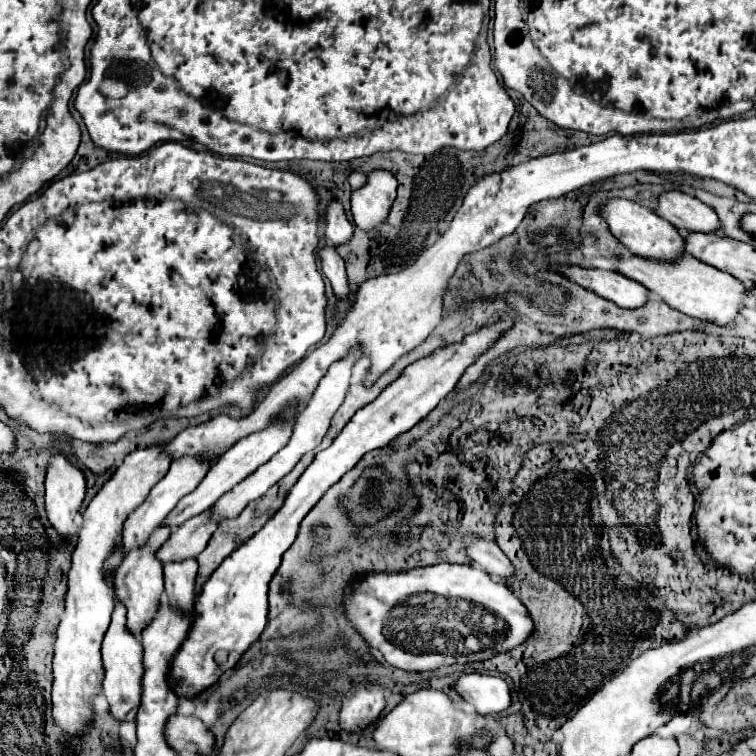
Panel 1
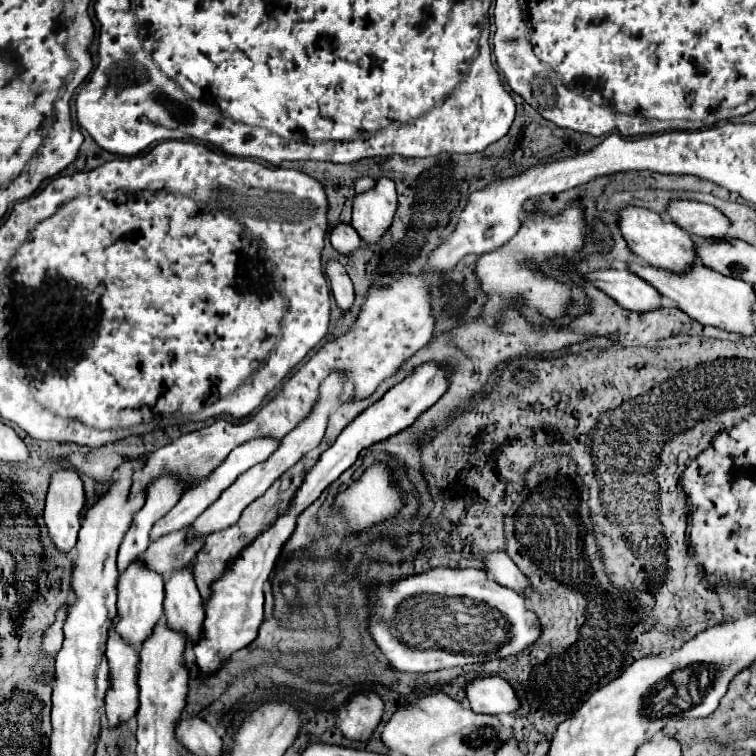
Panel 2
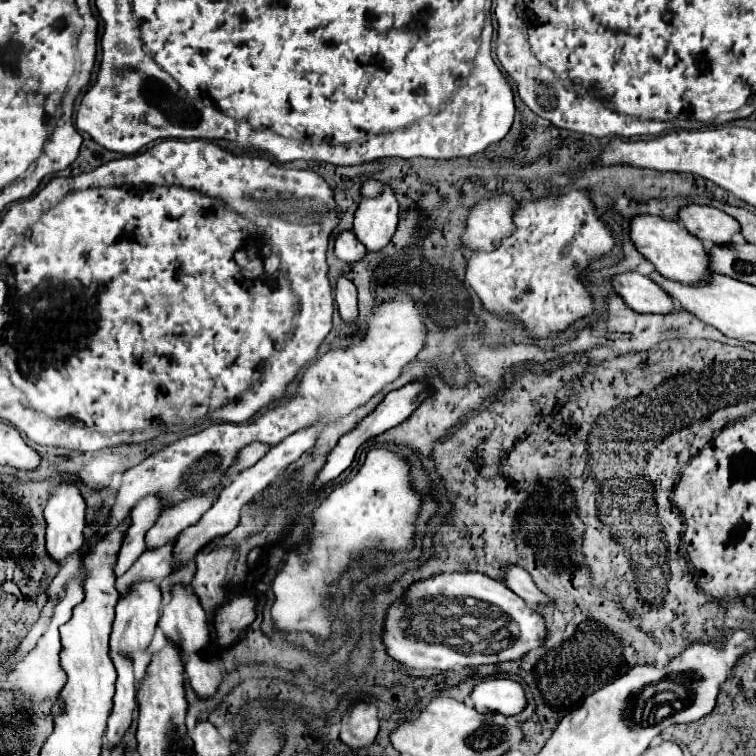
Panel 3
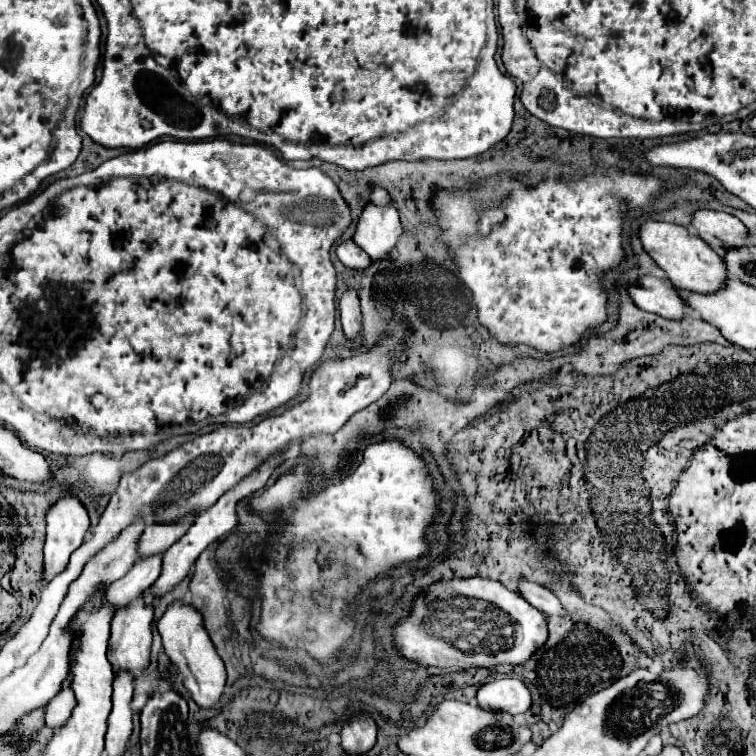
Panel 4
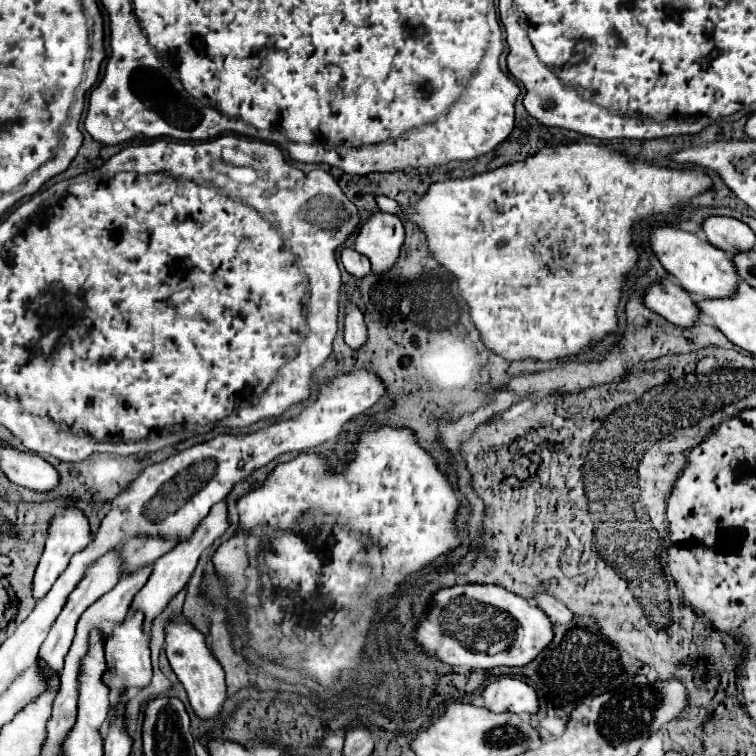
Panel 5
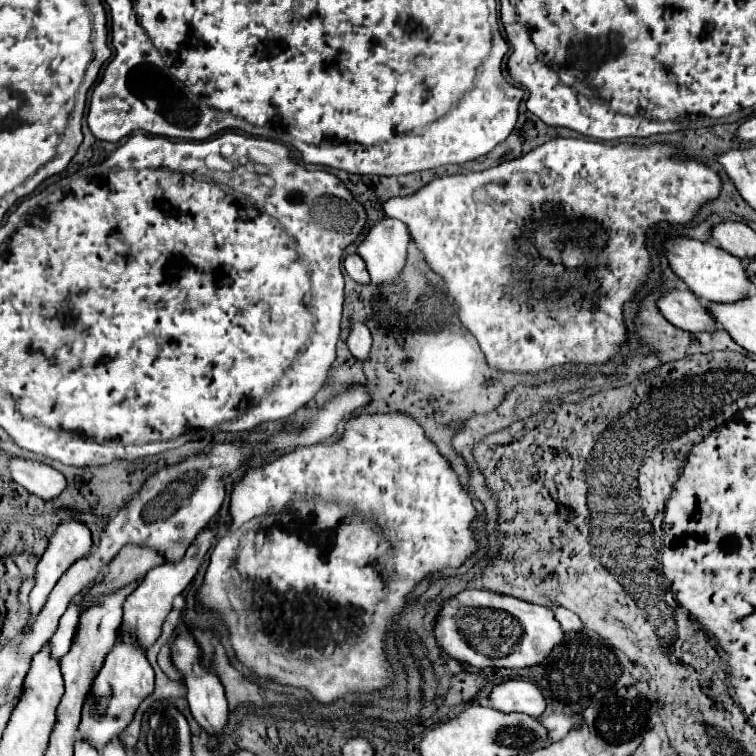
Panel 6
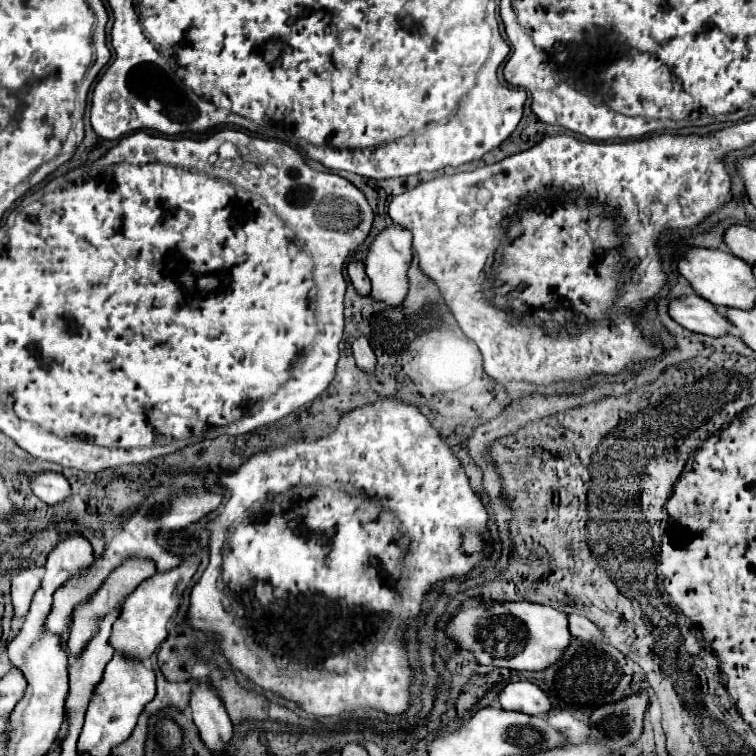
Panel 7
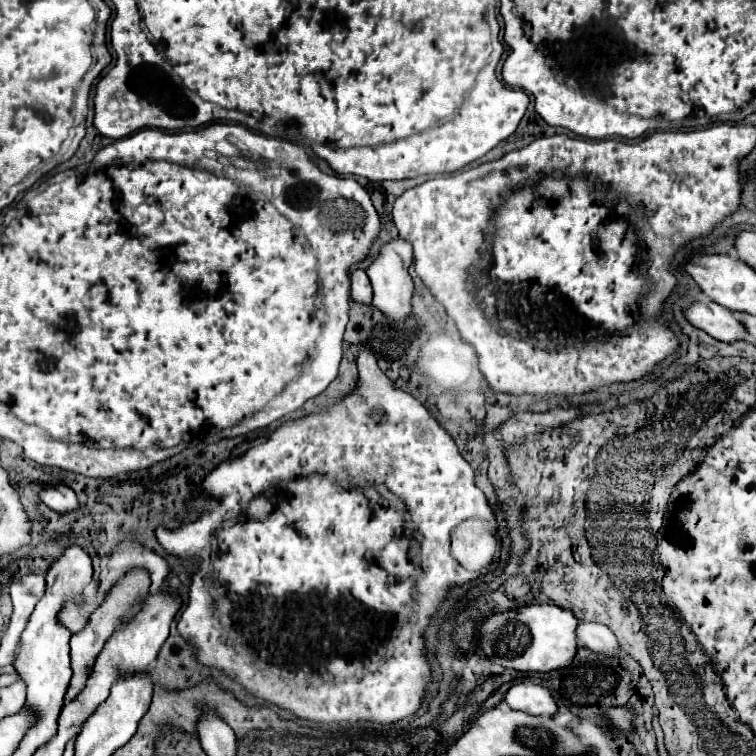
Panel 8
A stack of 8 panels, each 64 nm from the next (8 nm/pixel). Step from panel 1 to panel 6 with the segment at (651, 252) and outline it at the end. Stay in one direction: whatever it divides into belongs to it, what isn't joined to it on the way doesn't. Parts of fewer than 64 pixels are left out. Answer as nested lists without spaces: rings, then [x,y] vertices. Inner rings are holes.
[[[670,238],[666,242],[666,254],[674,274],[678,274],[688,284],[688,288],[706,302],[714,302],[714,304],[740,302],[752,290],[752,282],[746,274],[744,262],[728,254],[726,250],[712,246],[710,242],[700,242],[692,238]]]

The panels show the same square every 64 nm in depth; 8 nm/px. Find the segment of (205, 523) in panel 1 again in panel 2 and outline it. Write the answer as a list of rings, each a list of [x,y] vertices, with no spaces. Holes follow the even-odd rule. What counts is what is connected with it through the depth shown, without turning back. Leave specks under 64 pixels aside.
[[[186,530],[172,532],[156,542],[150,542],[138,560],[162,576],[172,574],[176,568],[184,568],[192,560],[192,556],[202,548],[202,542],[204,540],[186,544]]]

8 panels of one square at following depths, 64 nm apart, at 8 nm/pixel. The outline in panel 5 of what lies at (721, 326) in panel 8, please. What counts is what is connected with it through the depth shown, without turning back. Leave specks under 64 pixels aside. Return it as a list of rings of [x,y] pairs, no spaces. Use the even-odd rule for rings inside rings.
[[[664,280],[652,286],[644,296],[644,304],[680,328],[692,328],[700,318],[700,310],[690,292],[672,280]]]

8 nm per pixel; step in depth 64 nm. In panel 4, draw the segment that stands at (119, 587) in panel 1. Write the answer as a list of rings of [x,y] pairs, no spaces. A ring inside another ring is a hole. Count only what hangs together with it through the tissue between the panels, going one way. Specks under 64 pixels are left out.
[[[142,596],[114,614],[112,626],[110,626],[110,640],[108,640],[108,660],[112,662],[114,674],[122,668],[130,674],[138,670],[144,672],[148,668],[150,644],[152,644],[152,630],[150,630],[152,618],[154,618],[154,606],[146,606],[142,602]]]

